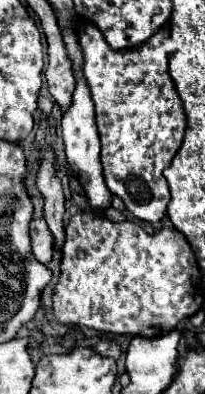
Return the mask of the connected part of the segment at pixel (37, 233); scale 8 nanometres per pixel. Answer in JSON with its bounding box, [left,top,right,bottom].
[29,219,53,265]

